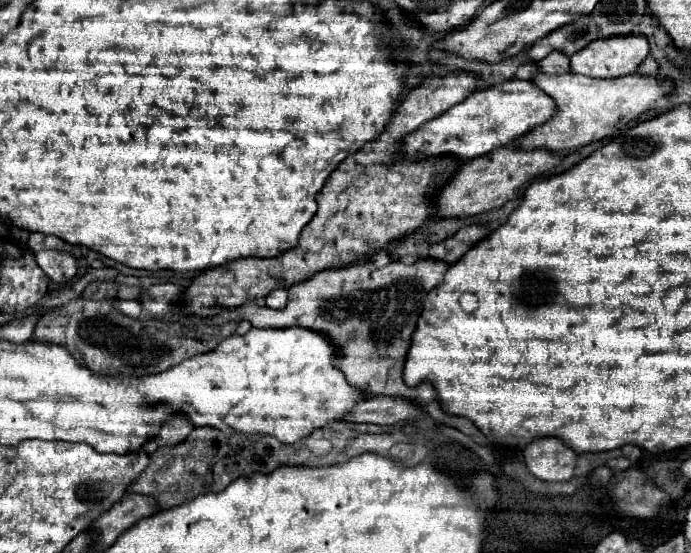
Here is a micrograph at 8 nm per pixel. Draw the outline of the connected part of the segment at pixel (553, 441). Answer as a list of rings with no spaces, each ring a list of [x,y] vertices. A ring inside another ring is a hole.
[[[536,438],[524,448],[524,460],[536,478],[562,482],[574,476],[578,454],[560,438]]]

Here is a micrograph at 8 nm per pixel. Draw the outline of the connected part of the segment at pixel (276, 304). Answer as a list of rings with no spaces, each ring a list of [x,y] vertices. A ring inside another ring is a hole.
[[[284,288],[274,290],[274,292],[266,298],[266,306],[270,306],[270,308],[284,308],[286,302],[288,302],[288,292],[286,292]]]

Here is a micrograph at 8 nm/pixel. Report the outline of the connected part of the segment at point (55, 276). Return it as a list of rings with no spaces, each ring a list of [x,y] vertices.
[[[42,250],[36,254],[36,262],[48,274],[48,278],[56,284],[70,282],[76,274],[76,258],[72,252]]]

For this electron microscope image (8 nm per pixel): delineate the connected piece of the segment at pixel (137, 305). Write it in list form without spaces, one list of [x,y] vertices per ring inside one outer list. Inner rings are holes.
[[[135,299],[132,300],[121,300],[116,303],[116,308],[123,314],[132,318],[138,318],[142,311],[142,304]]]

